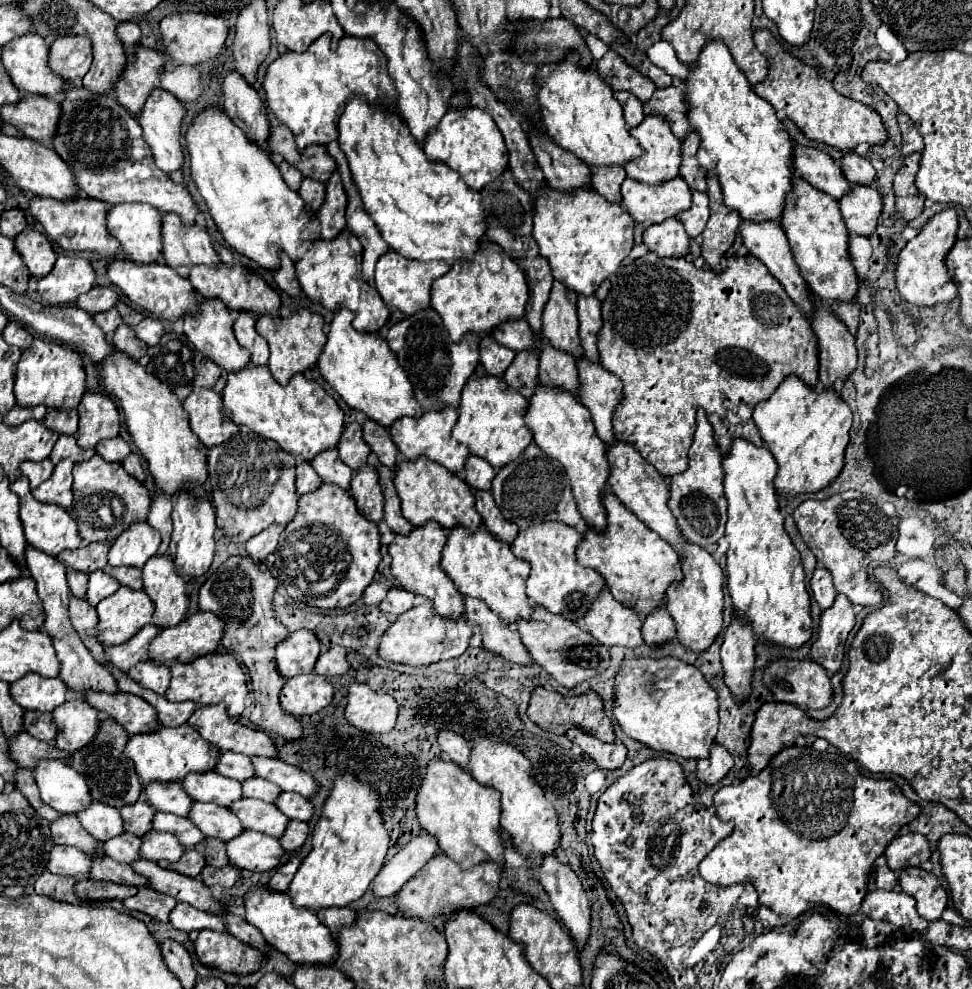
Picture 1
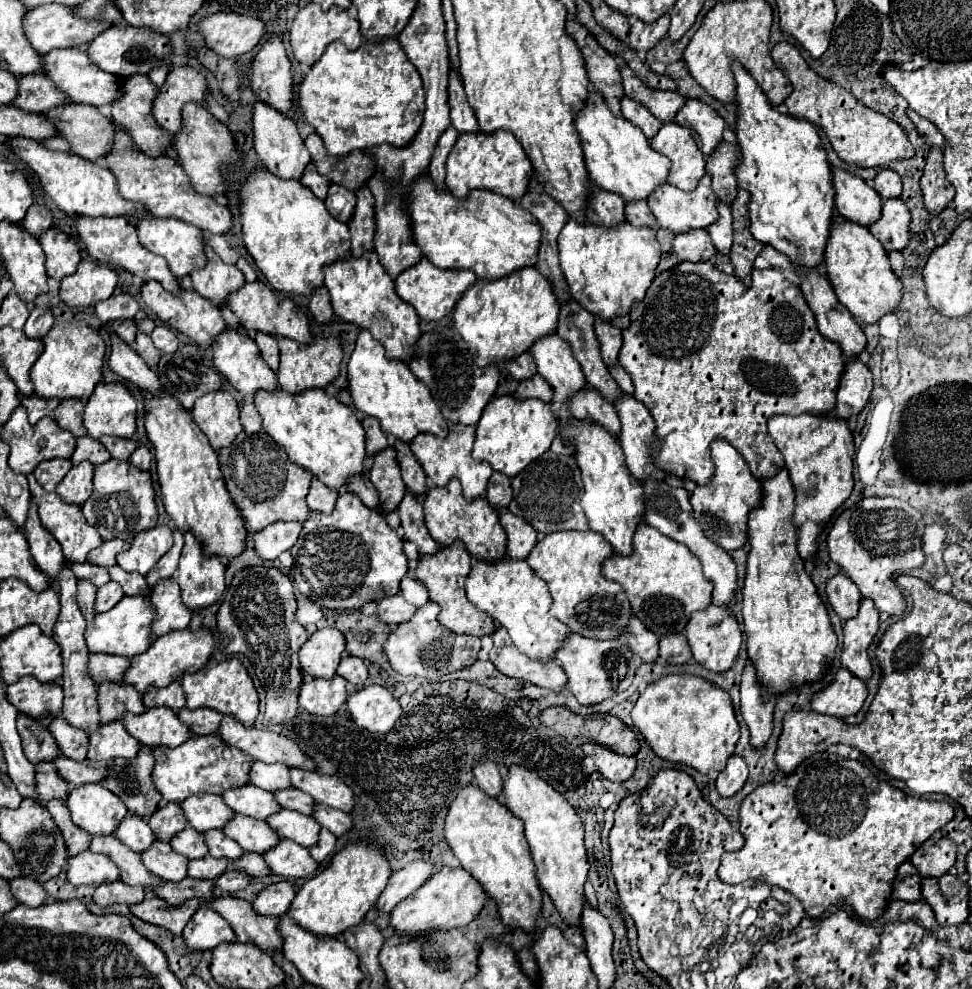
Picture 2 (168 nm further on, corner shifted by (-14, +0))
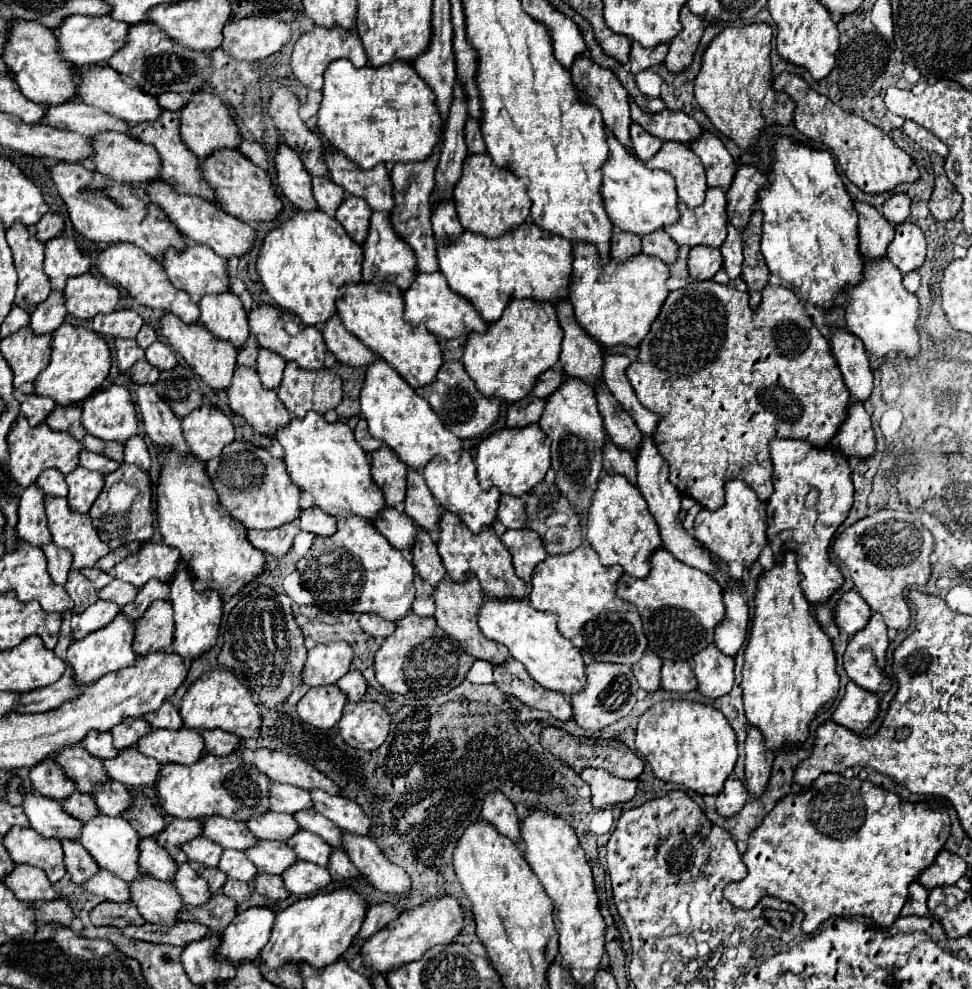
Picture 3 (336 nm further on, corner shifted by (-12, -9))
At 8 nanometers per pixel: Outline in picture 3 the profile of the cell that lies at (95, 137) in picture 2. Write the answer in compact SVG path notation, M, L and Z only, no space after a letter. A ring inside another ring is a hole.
M104 133L94 137L94 163L102 175L124 183L152 183L160 179L160 155L158 151L142 141L136 141L124 133Z

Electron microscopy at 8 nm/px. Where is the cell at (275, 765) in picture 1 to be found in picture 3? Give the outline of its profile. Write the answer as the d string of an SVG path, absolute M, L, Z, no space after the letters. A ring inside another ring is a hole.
M312 789L310 795L314 801L314 809L326 815L330 821L334 821L342 831L354 833L354 835L370 833L372 821L370 817L366 817L362 807L356 805L354 801L340 795L328 795L326 791L320 791L320 789Z

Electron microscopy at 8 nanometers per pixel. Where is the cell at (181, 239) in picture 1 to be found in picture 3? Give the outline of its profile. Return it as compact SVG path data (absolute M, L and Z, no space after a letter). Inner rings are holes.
M234 293L204 295L200 301L200 323L220 341L228 341L236 349L248 339L248 319L240 299Z

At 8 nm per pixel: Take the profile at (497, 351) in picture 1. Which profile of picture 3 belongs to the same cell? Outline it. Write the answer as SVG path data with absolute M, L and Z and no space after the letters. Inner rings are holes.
M558 367L554 369L548 369L544 375L540 375L536 387L534 387L534 397L540 397L540 399L548 399L548 395L552 395L560 385L562 385L562 371Z

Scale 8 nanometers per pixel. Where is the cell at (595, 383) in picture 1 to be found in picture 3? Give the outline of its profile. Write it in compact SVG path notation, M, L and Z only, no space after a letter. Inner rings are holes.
M644 439L644 447L640 447L638 457L636 457L636 467L638 467L638 491L646 499L648 507L650 507L650 513L654 515L654 519L656 519L656 523L660 527L662 547L668 549L678 561L682 561L682 563L686 563L686 565L690 565L694 569L700 569L706 575L712 575L720 583L720 587L726 589L730 585L730 577L716 567L712 553L708 549L704 549L680 523L678 513L680 513L680 499L682 499L682 495L668 481L668 463L664 463L664 457L658 453L658 449L656 449L652 439Z

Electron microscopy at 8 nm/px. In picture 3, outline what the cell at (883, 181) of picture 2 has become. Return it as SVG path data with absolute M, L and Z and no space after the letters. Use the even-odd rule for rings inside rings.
M904 193L892 195L884 205L882 205L882 215L892 223L900 225L910 217L910 197Z

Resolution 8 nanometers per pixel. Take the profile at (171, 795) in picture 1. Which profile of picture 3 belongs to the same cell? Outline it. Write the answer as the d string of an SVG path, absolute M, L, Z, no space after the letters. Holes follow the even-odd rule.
M206 819L204 837L220 843L224 849L238 849L238 851L246 851L258 843L258 839L248 831L246 823L230 819Z

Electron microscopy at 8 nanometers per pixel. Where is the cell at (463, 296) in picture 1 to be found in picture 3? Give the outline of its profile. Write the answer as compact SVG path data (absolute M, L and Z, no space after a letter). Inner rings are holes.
M512 299L504 315L496 323L490 323L484 335L468 337L462 363L484 397L494 397L512 405L530 395L538 377L558 361L560 343L562 327L552 305L532 299Z

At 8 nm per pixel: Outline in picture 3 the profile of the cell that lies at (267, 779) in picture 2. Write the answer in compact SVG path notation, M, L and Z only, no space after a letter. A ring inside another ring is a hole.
M272 783L272 811L294 815L310 807L312 807L312 797L308 791L292 785Z

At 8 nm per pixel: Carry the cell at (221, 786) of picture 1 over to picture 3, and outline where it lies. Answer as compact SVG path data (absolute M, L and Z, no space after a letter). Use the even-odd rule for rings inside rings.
M268 811L264 817L252 817L246 825L252 835L264 841L288 841L294 833L300 831L300 825L292 815L280 815L274 811Z

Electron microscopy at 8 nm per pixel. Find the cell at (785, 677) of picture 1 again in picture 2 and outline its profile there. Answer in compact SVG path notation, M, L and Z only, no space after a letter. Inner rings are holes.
M840 668L836 672L834 680L812 696L810 706L814 712L844 718L844 716L856 714L862 708L866 694L868 694L866 684L860 678L856 678L854 674L850 674L846 668Z

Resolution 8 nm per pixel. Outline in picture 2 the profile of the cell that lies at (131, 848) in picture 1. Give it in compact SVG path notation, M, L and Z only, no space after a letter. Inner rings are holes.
M154 840L152 846L144 852L140 852L142 864L156 876L170 880L170 882L178 882L186 876L186 858L182 858L182 854L176 854L166 842Z

